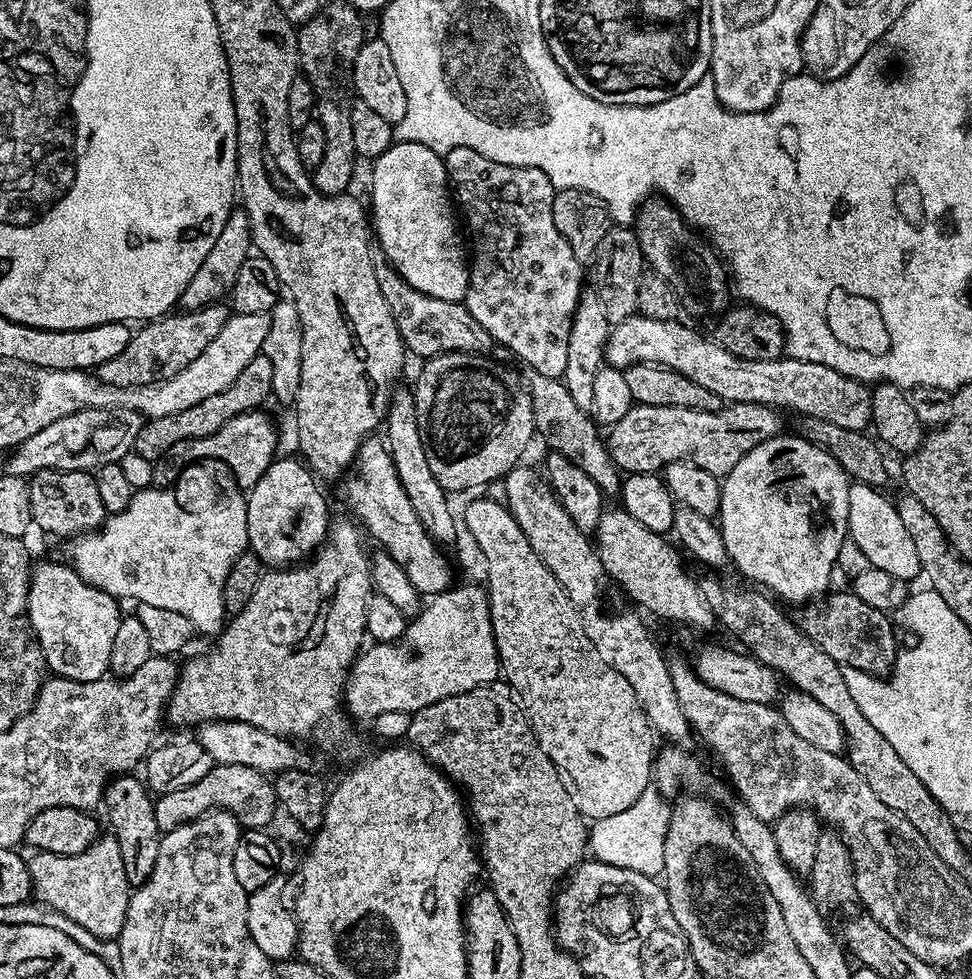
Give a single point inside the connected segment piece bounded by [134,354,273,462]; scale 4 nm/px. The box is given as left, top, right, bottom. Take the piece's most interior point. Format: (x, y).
(245, 394)

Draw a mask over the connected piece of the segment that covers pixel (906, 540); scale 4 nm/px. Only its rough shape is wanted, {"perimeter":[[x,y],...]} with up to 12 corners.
{"perimeter":[[849,483],[848,534],[871,567],[921,575],[918,550],[881,489]]}

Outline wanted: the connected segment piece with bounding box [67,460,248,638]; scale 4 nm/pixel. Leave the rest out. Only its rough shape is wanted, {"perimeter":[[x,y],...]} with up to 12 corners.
{"perimeter":[[189,464],[69,543],[70,567],[121,601],[212,638],[248,548],[232,471]]}

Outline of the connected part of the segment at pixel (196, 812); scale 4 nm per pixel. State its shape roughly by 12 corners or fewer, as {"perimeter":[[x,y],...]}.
{"perimeter":[[216,764],[204,778],[157,795],[161,833],[228,812],[248,830],[278,816],[272,780]]}

